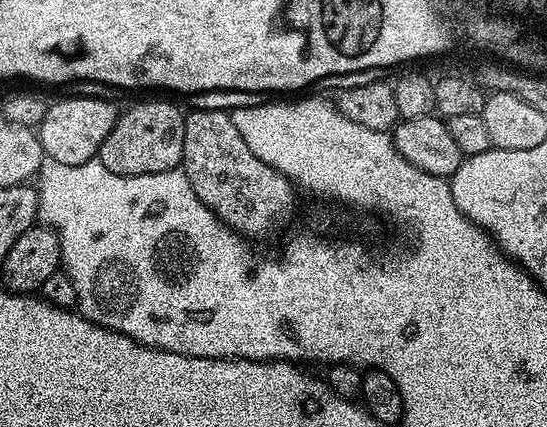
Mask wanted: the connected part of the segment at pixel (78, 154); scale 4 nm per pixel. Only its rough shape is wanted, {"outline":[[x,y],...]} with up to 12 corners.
{"outline":[[62,98],[36,127],[43,155],[84,164],[118,123],[102,98]]}

